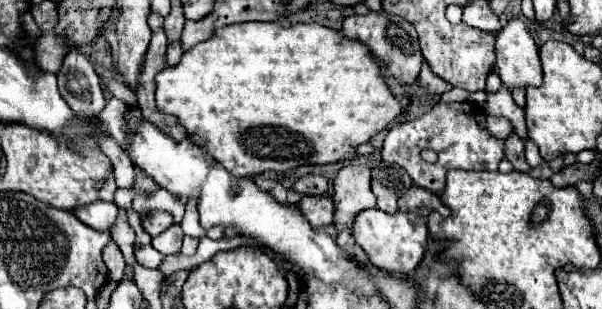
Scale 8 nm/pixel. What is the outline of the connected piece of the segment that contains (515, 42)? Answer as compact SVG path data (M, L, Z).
M510 18L496 34L496 66L502 82L512 90L516 86L540 86L542 66L538 46L520 18Z

